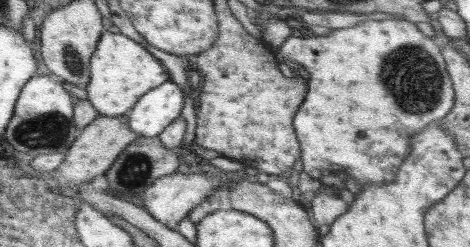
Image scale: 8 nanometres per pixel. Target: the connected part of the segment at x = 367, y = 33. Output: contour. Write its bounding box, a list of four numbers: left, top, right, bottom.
[275,16,454,186]

